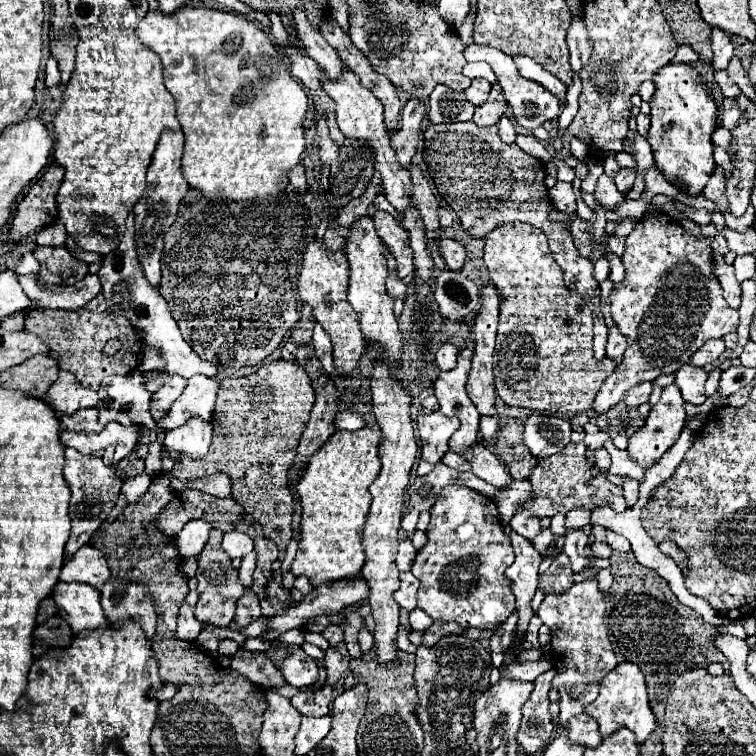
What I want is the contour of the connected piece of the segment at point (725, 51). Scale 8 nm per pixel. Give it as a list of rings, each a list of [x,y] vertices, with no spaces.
[[[712,29],[712,67],[714,71],[722,71],[728,67],[730,59],[732,59],[732,43],[728,39],[728,35],[722,29]]]

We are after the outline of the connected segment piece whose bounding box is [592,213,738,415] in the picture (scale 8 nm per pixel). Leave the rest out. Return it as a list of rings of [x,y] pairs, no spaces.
[[[650,213],[642,217],[636,223],[636,229],[626,237],[626,251],[622,255],[622,261],[626,267],[626,279],[614,285],[610,301],[612,319],[618,331],[626,337],[628,349],[624,361],[616,367],[616,371],[604,381],[604,385],[596,393],[596,399],[592,403],[596,415],[602,415],[610,407],[614,407],[624,397],[628,387],[634,387],[642,381],[654,381],[664,373],[676,373],[684,363],[688,363],[692,353],[708,339],[720,339],[738,329],[738,311],[728,307],[728,303],[722,297],[720,281],[714,275],[710,237],[698,239],[678,221],[672,221],[670,215]]]

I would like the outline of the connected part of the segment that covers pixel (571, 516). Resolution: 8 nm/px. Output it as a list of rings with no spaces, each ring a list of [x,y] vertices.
[[[572,509],[566,513],[566,531],[572,531],[572,529],[584,529],[586,525],[590,523],[590,511],[584,511],[584,509]]]

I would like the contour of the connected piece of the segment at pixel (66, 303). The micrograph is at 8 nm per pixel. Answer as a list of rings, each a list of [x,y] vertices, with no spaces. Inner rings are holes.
[[[18,275],[18,281],[22,289],[36,299],[36,309],[38,307],[52,307],[52,309],[76,309],[94,299],[102,285],[98,275],[86,275],[80,283],[72,287],[58,287],[58,285],[48,285],[42,283],[39,275]]]

